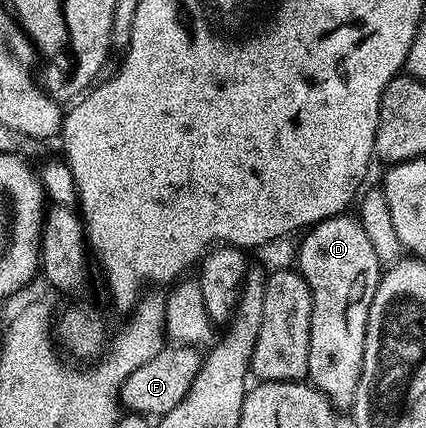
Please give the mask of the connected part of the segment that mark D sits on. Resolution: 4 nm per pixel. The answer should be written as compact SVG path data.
M341 214L327 216L303 233L304 241L300 244L300 265L298 271L310 292L312 313L310 314L310 356L308 375L313 388L324 393L337 409L351 409L352 395L356 393L358 378L362 370L362 354L366 336L366 318L376 283L380 280L382 261L374 254L362 222L355 216Z

